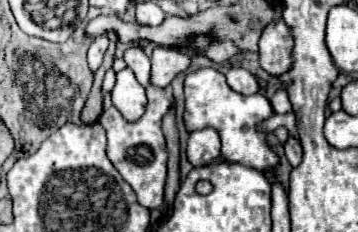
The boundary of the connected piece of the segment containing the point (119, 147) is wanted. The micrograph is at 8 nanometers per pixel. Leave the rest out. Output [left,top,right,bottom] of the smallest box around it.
[98,86,172,210]

